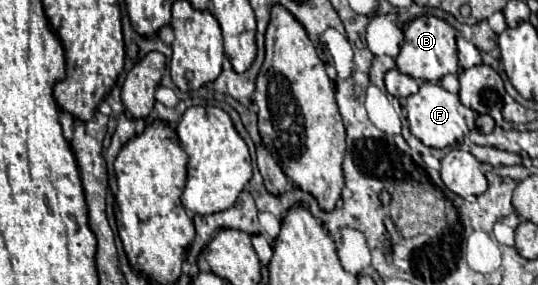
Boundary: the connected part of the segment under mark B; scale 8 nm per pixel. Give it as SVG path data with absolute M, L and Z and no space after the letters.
M421 16L413 20L405 28L405 42L397 56L397 68L411 76L429 82L439 82L447 74L455 74L459 70L457 62L457 44L455 44L455 30L437 16Z

